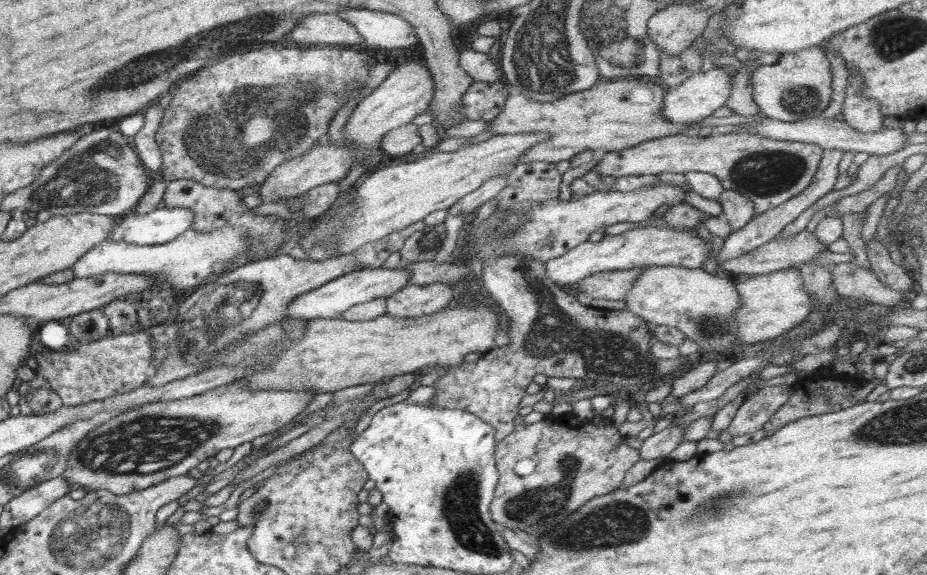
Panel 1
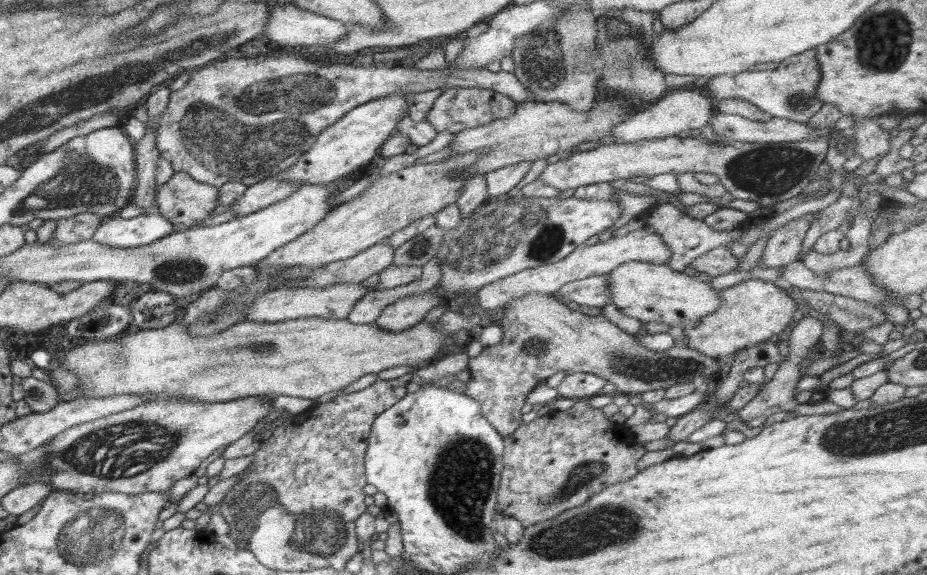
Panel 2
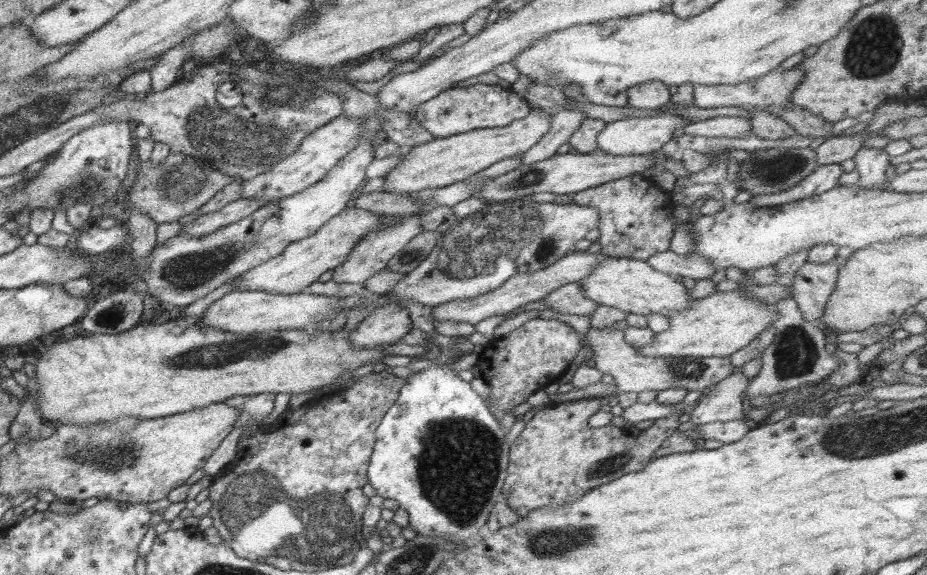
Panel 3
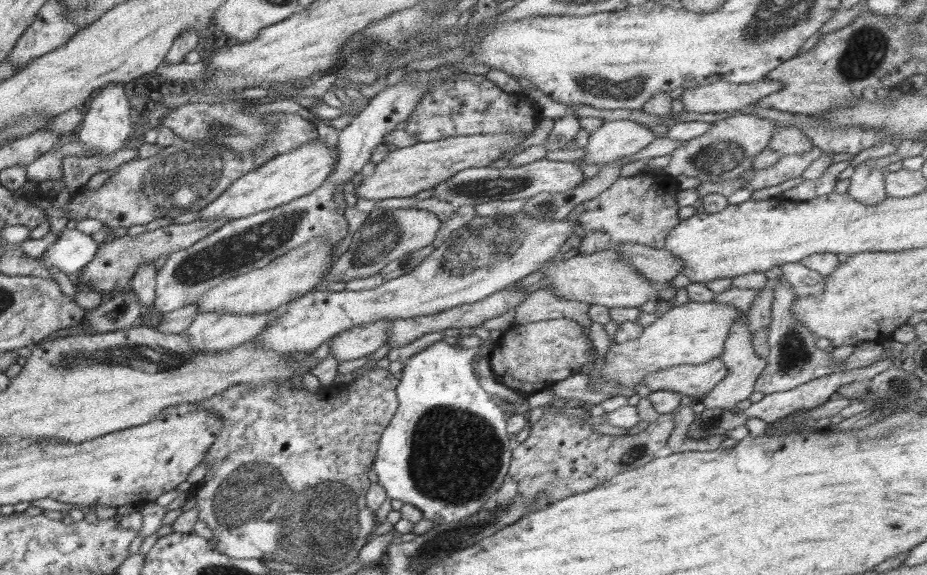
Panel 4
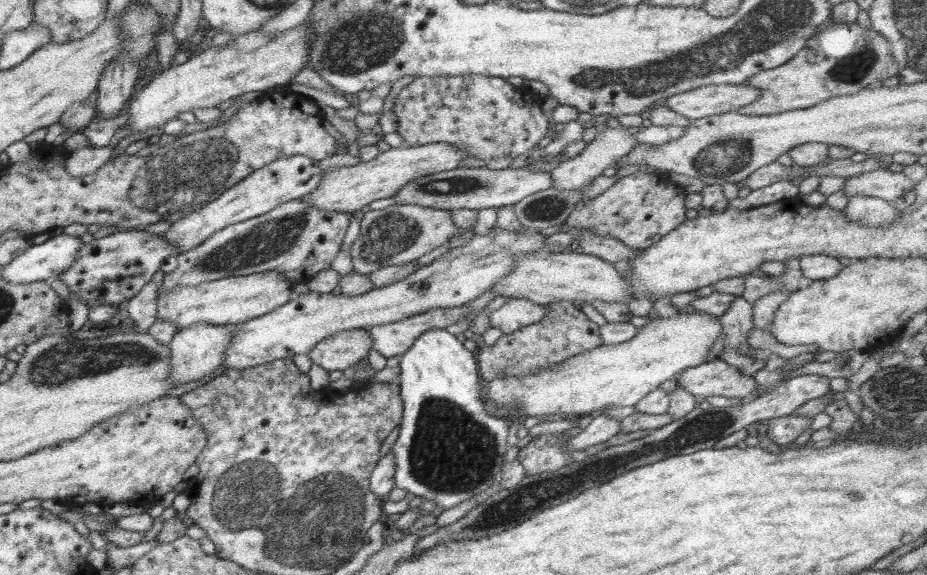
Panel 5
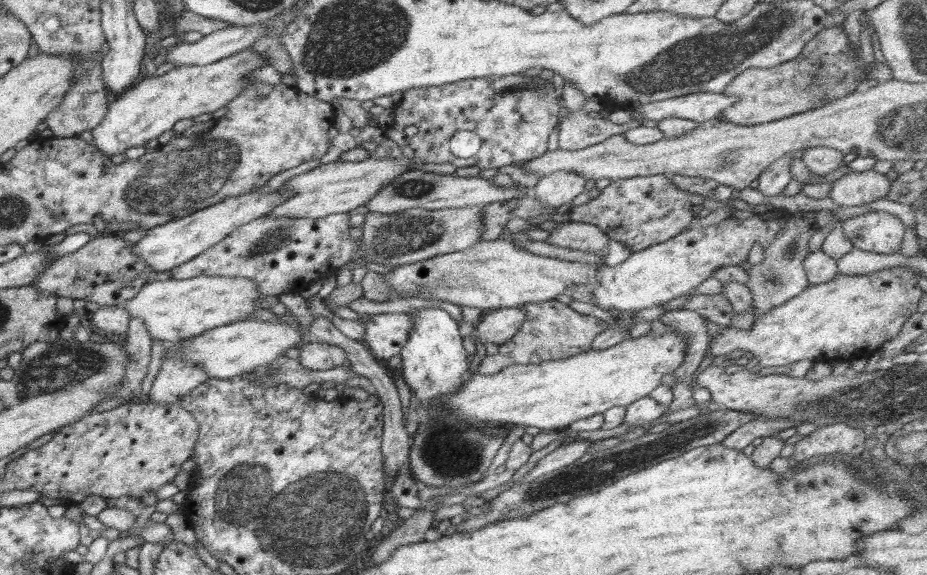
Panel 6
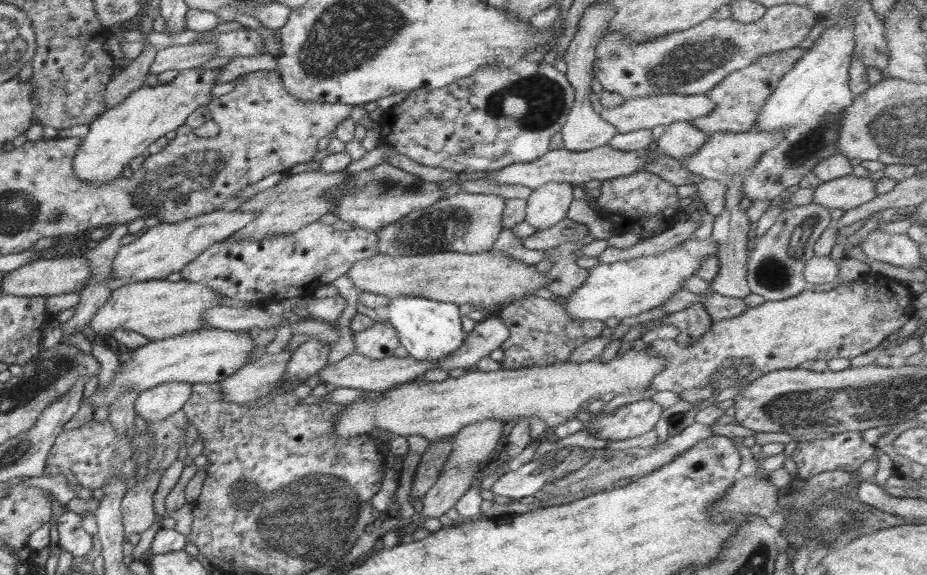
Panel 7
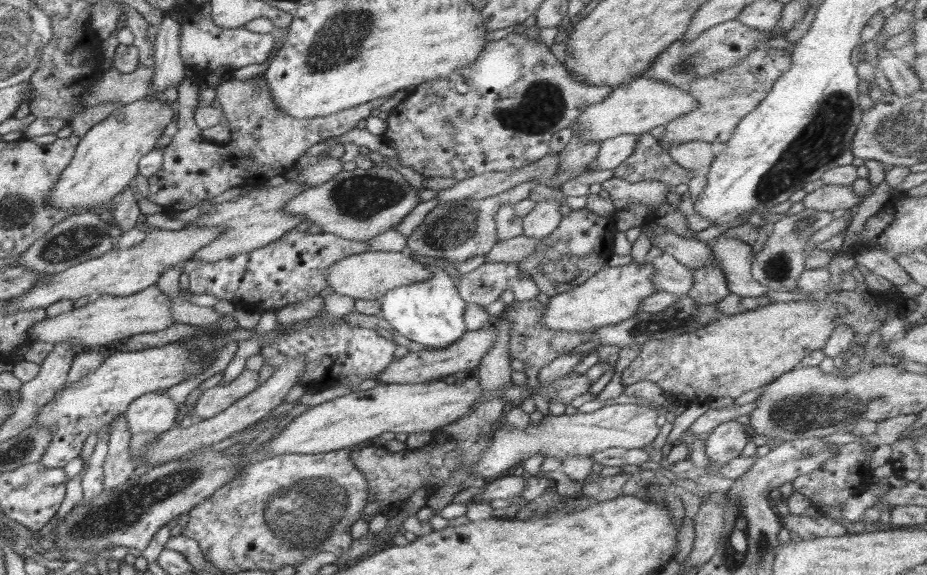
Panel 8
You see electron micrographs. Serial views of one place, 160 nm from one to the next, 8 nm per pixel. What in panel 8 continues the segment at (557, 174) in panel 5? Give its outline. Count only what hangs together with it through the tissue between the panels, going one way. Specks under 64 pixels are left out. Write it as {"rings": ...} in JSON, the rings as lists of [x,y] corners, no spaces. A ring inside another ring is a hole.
{"rings":[[[544,199],[535,203],[535,209],[522,218],[523,235],[540,240],[558,228],[563,216],[558,199]]]}

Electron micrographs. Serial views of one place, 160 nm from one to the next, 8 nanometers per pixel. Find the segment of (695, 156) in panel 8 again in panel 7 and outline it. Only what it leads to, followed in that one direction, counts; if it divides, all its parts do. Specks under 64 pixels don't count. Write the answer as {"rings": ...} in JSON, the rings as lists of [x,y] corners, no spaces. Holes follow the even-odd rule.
{"rings":[[[682,121],[668,124],[655,143],[661,152],[680,160],[693,155],[708,137],[705,132],[694,128],[690,121]]]}

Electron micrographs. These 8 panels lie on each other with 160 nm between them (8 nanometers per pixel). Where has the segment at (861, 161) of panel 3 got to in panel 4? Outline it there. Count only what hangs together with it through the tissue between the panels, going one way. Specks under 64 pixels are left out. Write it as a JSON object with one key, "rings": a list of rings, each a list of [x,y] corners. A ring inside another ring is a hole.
{"rings":[[[871,160],[862,161],[851,178],[847,193],[852,199],[868,206],[880,204],[886,197],[885,175],[871,165]]]}

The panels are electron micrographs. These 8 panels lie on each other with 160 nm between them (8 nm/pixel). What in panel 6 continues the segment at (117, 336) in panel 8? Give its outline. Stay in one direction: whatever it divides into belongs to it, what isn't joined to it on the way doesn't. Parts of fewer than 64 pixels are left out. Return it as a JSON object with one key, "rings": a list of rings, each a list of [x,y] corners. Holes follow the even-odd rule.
{"rings":[[[206,275],[184,280],[170,277],[164,281],[148,281],[134,298],[124,302],[124,309],[130,319],[142,320],[152,340],[176,344],[212,328],[248,319],[250,314],[262,309],[256,305],[260,297],[257,284],[250,279]]]}

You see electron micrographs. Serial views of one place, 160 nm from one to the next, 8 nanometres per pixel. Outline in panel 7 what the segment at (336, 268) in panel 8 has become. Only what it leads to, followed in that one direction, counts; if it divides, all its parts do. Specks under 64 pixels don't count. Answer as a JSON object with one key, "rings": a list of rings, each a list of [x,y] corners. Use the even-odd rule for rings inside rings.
{"rings":[[[486,251],[478,254],[466,254],[459,252],[437,252],[414,256],[390,256],[376,253],[370,258],[355,262],[346,274],[355,284],[358,290],[396,298],[397,296],[422,296],[430,300],[438,300],[454,304],[470,304],[475,309],[496,312],[507,303],[511,303],[527,292],[533,292],[537,288],[547,286],[547,276],[539,272],[535,265],[512,259],[504,252]]]}

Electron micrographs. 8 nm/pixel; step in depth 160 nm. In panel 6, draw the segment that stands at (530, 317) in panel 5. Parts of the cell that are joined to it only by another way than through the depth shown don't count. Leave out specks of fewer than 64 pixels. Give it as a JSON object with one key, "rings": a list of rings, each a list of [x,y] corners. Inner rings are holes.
{"rings":[[[499,308],[489,312],[484,312],[480,320],[475,324],[471,337],[480,340],[483,345],[492,343],[497,346],[511,340],[522,321],[526,319],[526,313],[520,308]]]}

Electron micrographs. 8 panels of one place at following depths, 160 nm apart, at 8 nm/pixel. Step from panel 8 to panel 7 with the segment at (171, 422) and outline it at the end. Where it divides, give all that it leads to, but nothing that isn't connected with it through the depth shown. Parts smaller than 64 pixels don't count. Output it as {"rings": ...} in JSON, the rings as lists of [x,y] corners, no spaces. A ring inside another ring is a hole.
{"rings":[[[182,382],[162,384],[139,394],[135,412],[147,423],[155,423],[178,412],[192,395],[192,385]]]}

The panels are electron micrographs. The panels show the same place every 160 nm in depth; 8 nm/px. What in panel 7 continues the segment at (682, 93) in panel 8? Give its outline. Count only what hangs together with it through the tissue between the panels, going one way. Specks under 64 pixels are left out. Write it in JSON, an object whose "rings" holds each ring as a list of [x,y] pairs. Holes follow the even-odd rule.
{"rings":[[[660,94],[656,96],[637,96],[625,100],[616,108],[604,108],[599,116],[608,124],[616,127],[619,133],[628,133],[642,129],[653,129],[656,126],[668,126],[682,121],[694,121],[714,110],[715,104],[706,95]]]}

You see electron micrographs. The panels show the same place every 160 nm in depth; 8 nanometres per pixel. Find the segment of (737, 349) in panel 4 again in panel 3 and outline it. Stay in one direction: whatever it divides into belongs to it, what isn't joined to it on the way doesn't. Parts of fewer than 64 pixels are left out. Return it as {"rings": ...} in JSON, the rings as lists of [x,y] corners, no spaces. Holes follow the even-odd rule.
{"rings":[[[733,367],[733,373],[727,376],[721,382],[718,382],[714,388],[705,391],[698,404],[690,414],[692,424],[710,424],[711,422],[726,422],[729,420],[741,420],[747,422],[746,407],[748,406],[745,394],[750,378],[743,372],[742,367]]]}

